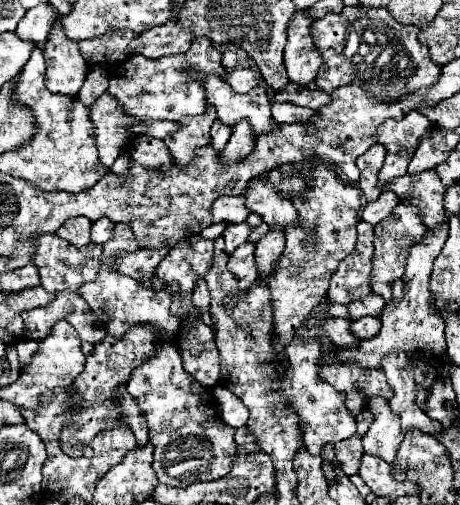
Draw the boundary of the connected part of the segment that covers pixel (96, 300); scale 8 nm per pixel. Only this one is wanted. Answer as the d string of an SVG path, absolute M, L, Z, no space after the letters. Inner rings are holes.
M115 226L113 230L113 236L111 240L103 246L103 264L101 264L101 270L99 270L99 276L95 282L89 282L85 284L79 292L81 296L87 300L87 304L91 306L91 310L101 318L101 322L105 324L105 328L109 330L109 334L113 336L123 336L123 332L133 326L133 324L139 324L139 322L151 322L155 326L159 326L163 332L163 340L169 340L177 330L179 330L179 324L181 320L171 316L169 314L169 296L175 296L177 294L177 286L171 284L163 284L161 280L153 278L153 286L151 288L145 288L141 286L139 282L135 282L131 276L123 276L115 270L115 258L121 254L121 252L129 252L129 250L139 250L139 244L131 232L129 226ZM159 292L167 292L169 296L157 296Z

